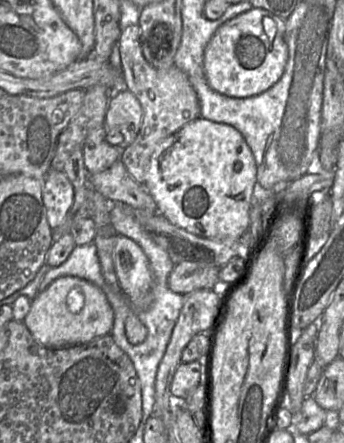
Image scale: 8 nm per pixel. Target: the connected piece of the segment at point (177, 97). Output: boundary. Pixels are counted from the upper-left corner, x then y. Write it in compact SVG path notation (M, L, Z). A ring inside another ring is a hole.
M139 24L126 27L120 34L118 44L122 74L127 88L136 96L143 110L140 131L134 141L121 150L120 161L130 176L144 185L151 155L158 144L192 120L201 117L201 108L196 91L181 69L175 65L167 70L158 70L145 59L140 42Z

